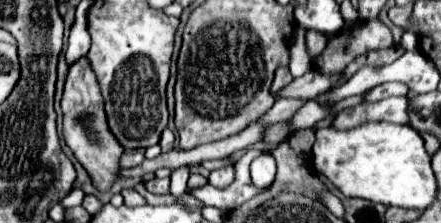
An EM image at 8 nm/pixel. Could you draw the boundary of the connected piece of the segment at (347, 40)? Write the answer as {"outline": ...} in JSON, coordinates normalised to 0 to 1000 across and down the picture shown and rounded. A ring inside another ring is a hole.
{"outline":[[[857,90],[812,99],[803,135],[766,143],[730,251],[717,269],[712,305],[726,323],[762,323],[762,287],[794,287],[812,251],[839,224],[859,224],[889,206],[884,135]]]}

